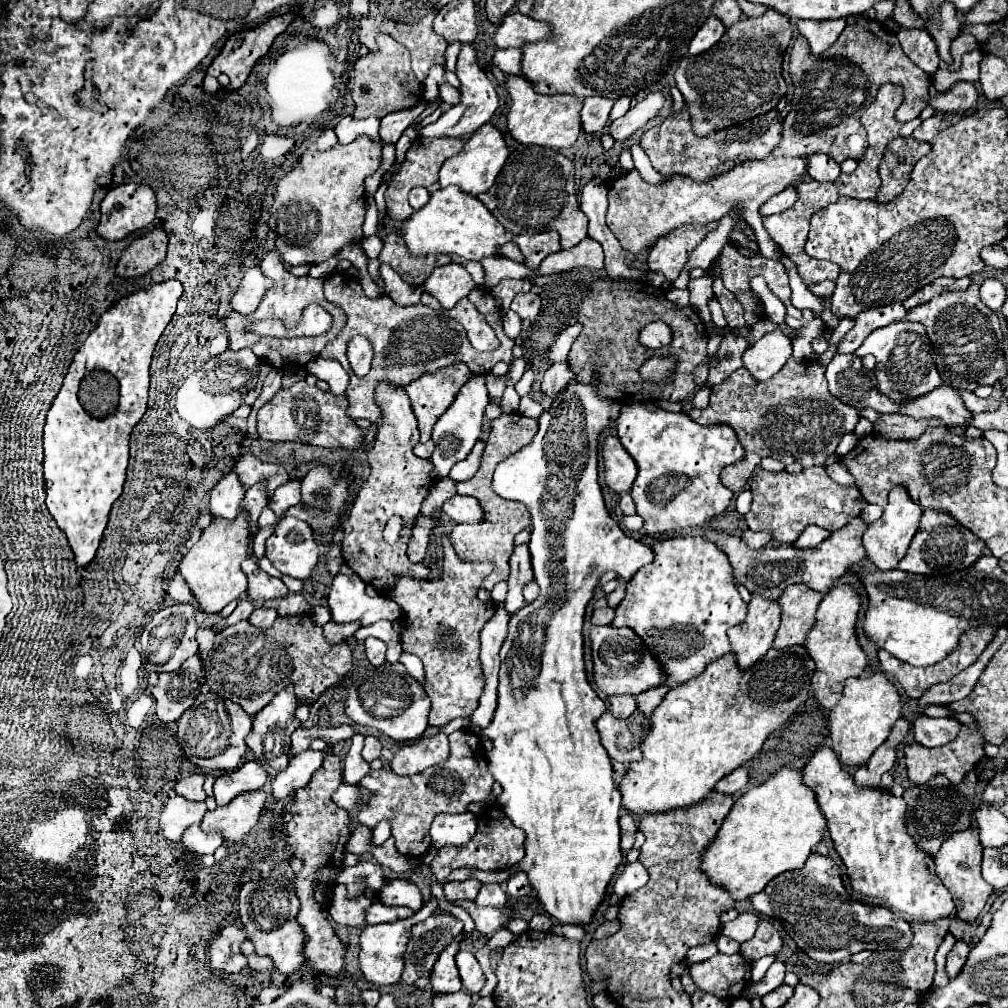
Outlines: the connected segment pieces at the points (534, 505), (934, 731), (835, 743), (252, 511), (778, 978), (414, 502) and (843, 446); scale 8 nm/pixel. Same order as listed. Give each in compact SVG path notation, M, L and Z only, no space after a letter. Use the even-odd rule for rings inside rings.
M572 382L568 384L568 388L554 400L552 408L546 410L538 422L540 422L540 430L536 434L536 438L532 440L532 444L528 444L524 450L516 452L514 456L506 458L504 462L500 462L494 470L494 478L492 478L492 490L506 498L506 500L520 500L524 502L524 506L528 506L528 512L532 516L532 538L530 538L530 552L532 552L532 566L534 566L534 578L536 582L540 584L540 596L526 604L524 608L520 608L516 614L510 616L508 620L508 634L506 634L506 640L500 648L500 686L498 686L498 708L496 708L496 714L494 714L494 720L490 722L488 728L482 730L482 736L486 736L488 740L492 740L492 750L486 754L486 762L488 762L488 770L492 772L492 776L502 784L504 792L496 798L496 804L508 814L508 818L512 820L512 824L516 824L518 828L522 828L526 832L526 842L524 842L524 858L512 866L512 868L499 871L479 871L472 870L472 868L456 868L450 872L450 876L446 878L446 882L462 882L462 880L468 880L468 878L476 878L482 884L488 883L501 883L507 881L514 872L524 872L528 876L528 882L532 886L532 890L536 892L536 898L538 898L538 904L540 908L552 916L554 920L558 920L560 924L590 924L592 922L592 916L596 912L596 908L600 906L600 902L604 900L604 894L606 894L606 886L612 878L612 874L616 872L616 868L622 864L622 850L620 850L620 826L618 826L618 812L620 812L620 792L618 788L614 786L614 780L612 780L612 764L610 764L610 758L606 756L608 752L604 750L604 746L600 746L600 736L598 736L598 730L596 730L596 718L600 714L606 712L606 704L598 698L598 694L592 690L592 686L588 684L586 680L586 672L584 672L584 650L582 650L582 622L584 622L584 612L586 612L586 604L590 602L592 598L592 592L598 584L598 578L606 572L606 570L615 570L616 573L629 581L636 570L644 564L648 564L652 560L652 550L634 540L634 538L628 538L620 526L610 518L606 506L604 506L604 498L602 498L602 490L598 486L598 436L600 432L610 424L612 418L616 418L620 412L620 404L614 402L614 400L604 400L604 398L598 398L596 394L596 382L592 384L578 384L578 382Z
M918 716L912 724L914 740L926 748L948 744L960 730L960 724L954 718L928 718Z
M866 674L860 678L850 678L844 684L842 698L830 710L832 750L836 752L838 760L844 766L848 766L848 768L862 766L868 762L872 752L888 738L894 722L900 716L902 716L900 694L886 680L884 674Z
M264 482L258 486L252 486L246 490L246 496L242 498L242 512L248 516L248 522L250 522L250 534L254 536L258 532L258 516L260 516L260 504L262 504L262 498L266 500L266 494L264 494Z
M774 962L774 964L768 968L768 972L766 972L766 976L764 976L762 982L758 982L758 984L748 982L748 986L746 986L746 990L744 990L744 996L746 996L746 998L752 998L752 994L764 996L764 994L776 990L776 988L782 984L784 974L786 974L786 964L784 964L784 962Z
M378 382L374 388L376 404L380 408L380 422L376 428L376 442L372 450L368 452L368 464L370 464L370 476L362 484L352 510L348 518L342 522L342 556L346 564L366 582L378 588L382 596L388 596L390 586L396 584L400 576L414 576L420 580L426 580L430 574L430 568L424 564L412 564L406 554L406 542L410 534L410 526L414 518L420 512L422 500L426 498L430 486L434 480L430 478L432 466L428 460L422 460L412 454L412 448L416 446L418 438L418 424L416 416L410 406L410 398L402 386L392 386L388 382ZM392 516L406 518L404 530L400 532L400 538L396 544L388 544L382 536L382 530L386 522Z
M846 434L842 440L840 440L840 446L838 446L838 450L836 450L836 454L842 458L842 456L846 456L854 446L858 444L858 438L854 436L854 434Z

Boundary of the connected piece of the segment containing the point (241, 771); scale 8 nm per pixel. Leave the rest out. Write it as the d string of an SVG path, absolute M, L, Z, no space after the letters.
M244 762L234 772L228 772L214 782L214 798L217 806L228 804L242 792L258 790L266 784L268 774L258 762Z

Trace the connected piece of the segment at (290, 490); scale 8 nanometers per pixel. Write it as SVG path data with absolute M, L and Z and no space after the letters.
M290 480L288 484L284 484L282 488L278 488L270 500L270 508L282 516L284 510L288 510L290 506L298 506L300 504L300 480Z

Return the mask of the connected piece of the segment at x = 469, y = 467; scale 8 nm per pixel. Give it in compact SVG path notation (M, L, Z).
M478 440L476 446L472 448L472 452L468 454L468 458L462 460L462 462L456 462L456 464L452 466L452 470L450 470L448 476L450 476L454 482L462 482L462 480L468 480L470 476L474 476L474 474L478 472L478 468L480 468L482 452L484 452L484 442Z

